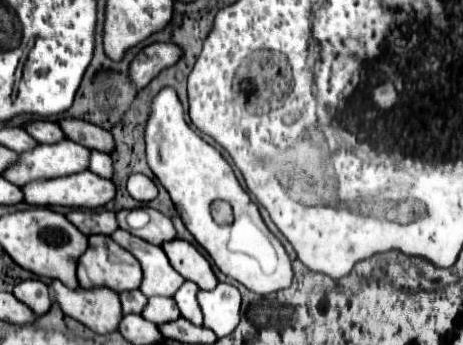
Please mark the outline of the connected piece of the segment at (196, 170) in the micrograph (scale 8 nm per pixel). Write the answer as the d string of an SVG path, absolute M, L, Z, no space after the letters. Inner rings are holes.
M163 87L151 101L149 119L145 125L145 151L149 169L171 195L171 201L179 211L187 231L211 255L215 265L227 277L243 283L247 289L259 295L287 289L291 285L293 269L285 247L267 229L257 205L239 185L231 165L213 145L203 141L189 127L183 105L173 87ZM215 199L225 199L231 203L235 213L235 221L231 225L217 225L213 221L209 205Z

